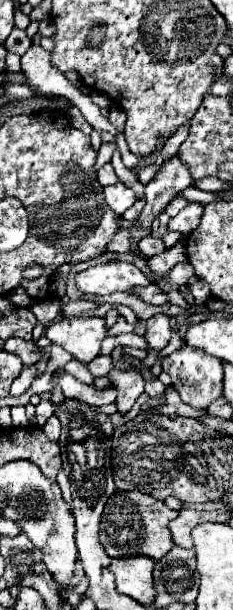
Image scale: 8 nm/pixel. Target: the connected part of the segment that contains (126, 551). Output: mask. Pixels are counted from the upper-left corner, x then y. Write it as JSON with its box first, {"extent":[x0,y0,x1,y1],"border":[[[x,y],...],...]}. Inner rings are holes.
{"extent":[99,490,177,560],"border":[[[117,490],[105,504],[101,522],[99,522],[99,542],[105,552],[113,558],[119,556],[149,556],[161,560],[171,548],[171,534],[167,524],[177,516],[175,510],[169,510],[165,502],[147,496],[143,492],[121,492]]]}

